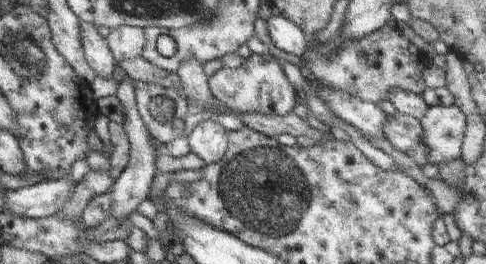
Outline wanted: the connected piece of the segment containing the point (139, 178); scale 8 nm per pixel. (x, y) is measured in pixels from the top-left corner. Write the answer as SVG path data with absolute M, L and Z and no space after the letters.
M126 76L125 79L118 82L118 92L116 97L122 104L123 111L123 125L127 130L132 148L130 155L130 162L127 169L118 177L111 191L113 195L113 217L119 221L128 221L129 217L139 209L139 205L143 201L149 200L149 193L151 193L151 185L155 179L157 151L155 151L155 143L153 143L152 135L149 132L147 124L141 117L138 110L138 103L136 98L135 79Z

